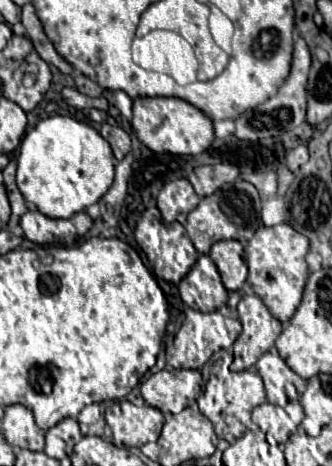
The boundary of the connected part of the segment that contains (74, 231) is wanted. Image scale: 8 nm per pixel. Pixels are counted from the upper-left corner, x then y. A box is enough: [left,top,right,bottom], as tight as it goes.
[20,211,92,245]

